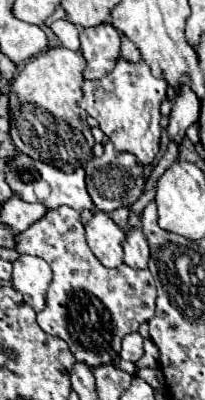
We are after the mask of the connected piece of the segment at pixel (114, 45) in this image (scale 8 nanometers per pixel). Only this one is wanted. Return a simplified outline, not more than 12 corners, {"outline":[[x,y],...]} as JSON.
{"outline":[[111,24],[81,30],[85,80],[113,70],[121,38]]}

